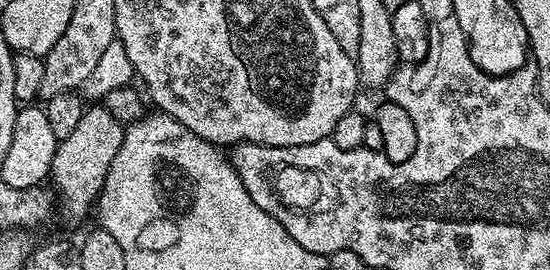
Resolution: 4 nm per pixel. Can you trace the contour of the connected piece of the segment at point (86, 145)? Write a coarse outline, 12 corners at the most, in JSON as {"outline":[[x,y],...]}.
{"outline":[[84,108],[59,142],[50,184],[79,217],[99,200],[124,122]]}

